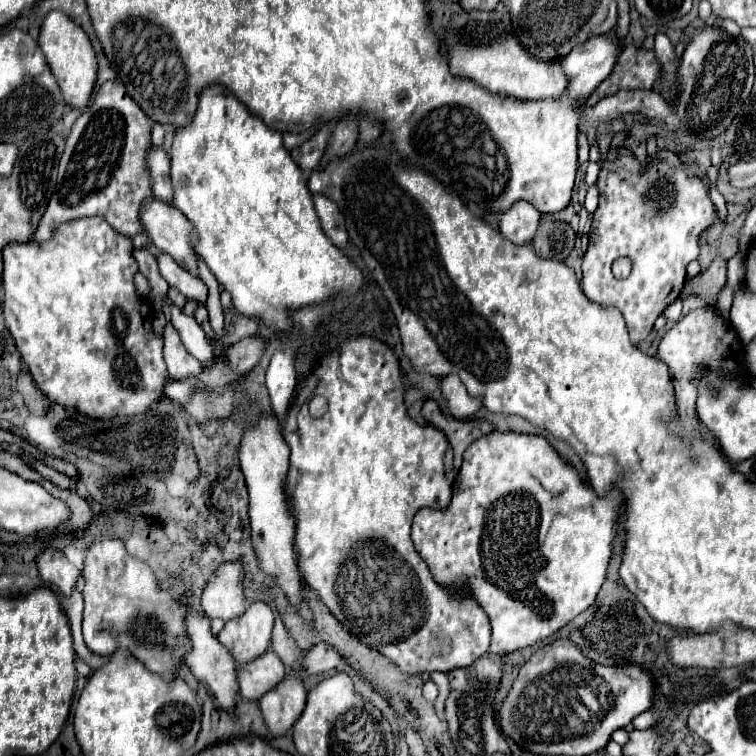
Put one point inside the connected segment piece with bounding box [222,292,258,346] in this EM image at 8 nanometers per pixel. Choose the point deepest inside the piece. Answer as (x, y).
(237, 327)

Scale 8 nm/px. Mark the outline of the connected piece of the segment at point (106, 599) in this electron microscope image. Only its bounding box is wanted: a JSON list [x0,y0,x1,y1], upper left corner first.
[82,538,188,678]

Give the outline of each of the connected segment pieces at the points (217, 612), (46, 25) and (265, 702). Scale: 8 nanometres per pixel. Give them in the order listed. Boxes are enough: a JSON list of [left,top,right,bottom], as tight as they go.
[[202,562,244,620],[38,10,96,108],[260,672,306,736]]

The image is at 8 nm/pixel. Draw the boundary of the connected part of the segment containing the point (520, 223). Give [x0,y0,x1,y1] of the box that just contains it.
[500,200,540,244]

